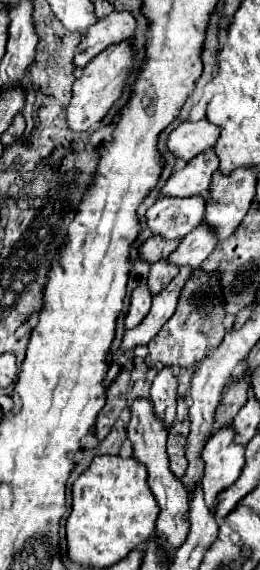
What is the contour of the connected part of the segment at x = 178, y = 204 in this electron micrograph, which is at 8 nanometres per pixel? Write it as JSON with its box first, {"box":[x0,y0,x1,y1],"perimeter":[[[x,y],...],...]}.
{"box":[146,196,204,238],"perimeter":[[[188,196],[188,198],[160,198],[146,214],[148,228],[154,234],[162,234],[164,238],[184,238],[190,234],[204,218],[204,198]]]}

